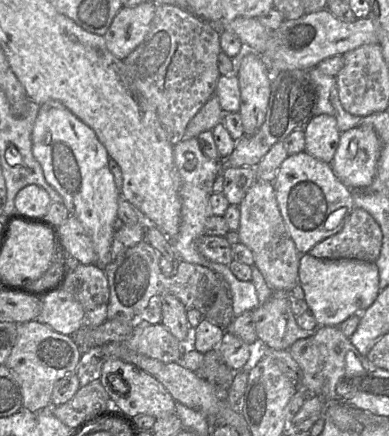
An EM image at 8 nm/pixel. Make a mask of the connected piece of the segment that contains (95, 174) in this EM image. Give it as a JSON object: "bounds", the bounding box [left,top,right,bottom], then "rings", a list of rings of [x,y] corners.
{"bounds":[31,100,121,268],"rings":[[[55,100],[40,106],[31,139],[32,154],[41,165],[46,182],[59,193],[70,216],[76,217],[90,236],[96,254],[95,265],[105,268],[112,261],[111,246],[115,233],[114,222],[118,217],[118,199],[121,195],[108,166],[110,157],[106,148],[88,125]]]}

